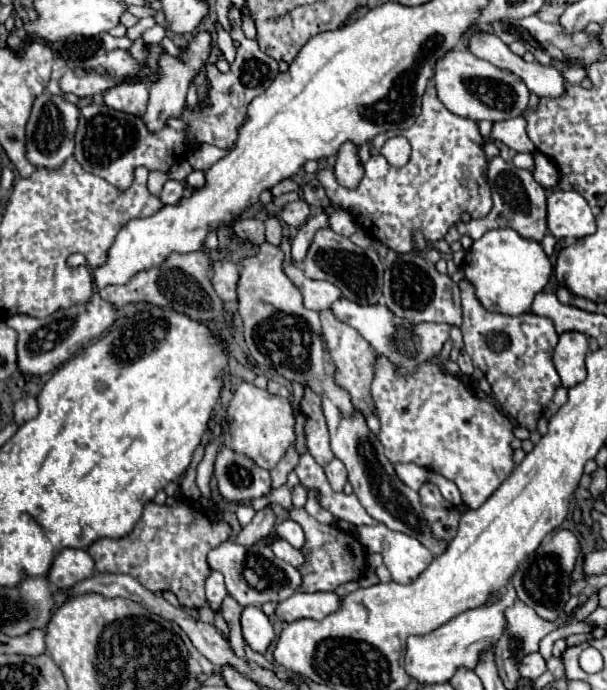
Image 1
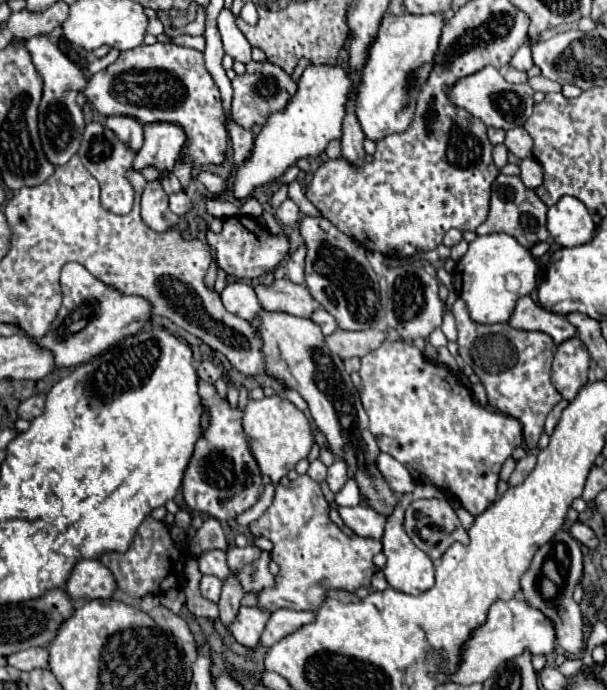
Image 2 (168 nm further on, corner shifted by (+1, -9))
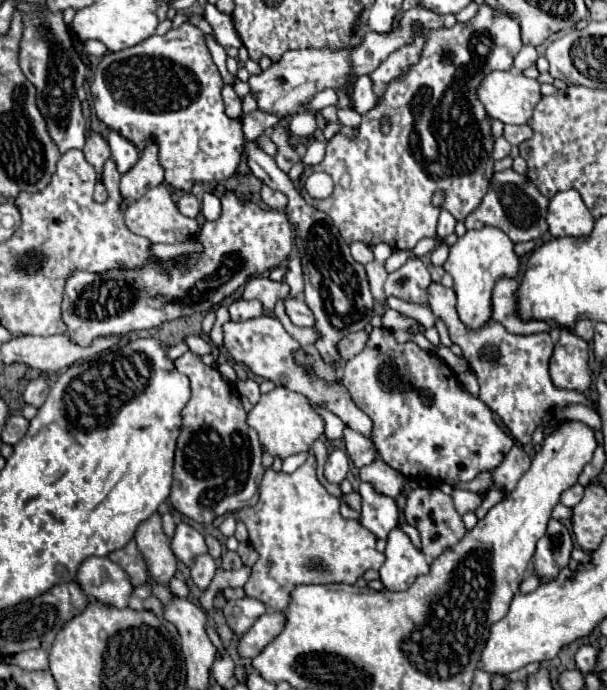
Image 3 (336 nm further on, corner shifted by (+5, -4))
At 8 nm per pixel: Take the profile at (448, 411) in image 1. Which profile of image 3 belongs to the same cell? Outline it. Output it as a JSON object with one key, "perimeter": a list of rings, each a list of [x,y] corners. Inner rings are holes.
{"perimeter":[[[373,328],[363,352],[345,362],[343,386],[351,392],[355,404],[373,420],[371,440],[383,462],[405,478],[433,478],[449,486],[471,482],[479,472],[495,470],[515,444],[497,424],[493,412],[479,398],[463,390],[455,372],[439,356],[429,356],[415,342],[399,344],[385,328]]]}

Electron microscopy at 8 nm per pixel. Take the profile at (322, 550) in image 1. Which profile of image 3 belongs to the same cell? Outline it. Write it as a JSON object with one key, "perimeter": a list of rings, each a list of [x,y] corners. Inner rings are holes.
{"perimeter":[[[309,456],[293,474],[269,468],[259,486],[259,502],[237,512],[249,530],[249,542],[259,552],[251,578],[243,586],[245,594],[263,602],[271,612],[283,612],[291,602],[291,592],[301,584],[355,584],[365,570],[381,568],[385,560],[375,550],[375,534],[339,514],[341,502],[319,484],[315,466],[315,456]]]}

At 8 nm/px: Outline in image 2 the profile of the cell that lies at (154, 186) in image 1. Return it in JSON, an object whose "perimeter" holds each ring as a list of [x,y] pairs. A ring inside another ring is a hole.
{"perimeter":[[[151,181],[143,191],[143,197],[141,197],[141,219],[149,229],[153,229],[157,233],[165,233],[169,229],[179,229],[183,233],[189,227],[185,217],[171,213],[169,197],[163,191],[159,181]]]}

